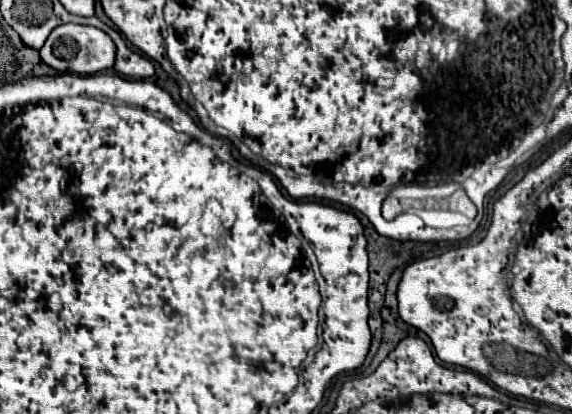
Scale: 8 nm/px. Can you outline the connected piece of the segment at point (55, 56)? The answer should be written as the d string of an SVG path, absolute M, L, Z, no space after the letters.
M63 24L51 32L45 46L41 48L41 60L59 72L73 72L73 74L97 74L103 70L113 68L115 62L115 44L109 36L93 26L79 26L79 24Z

